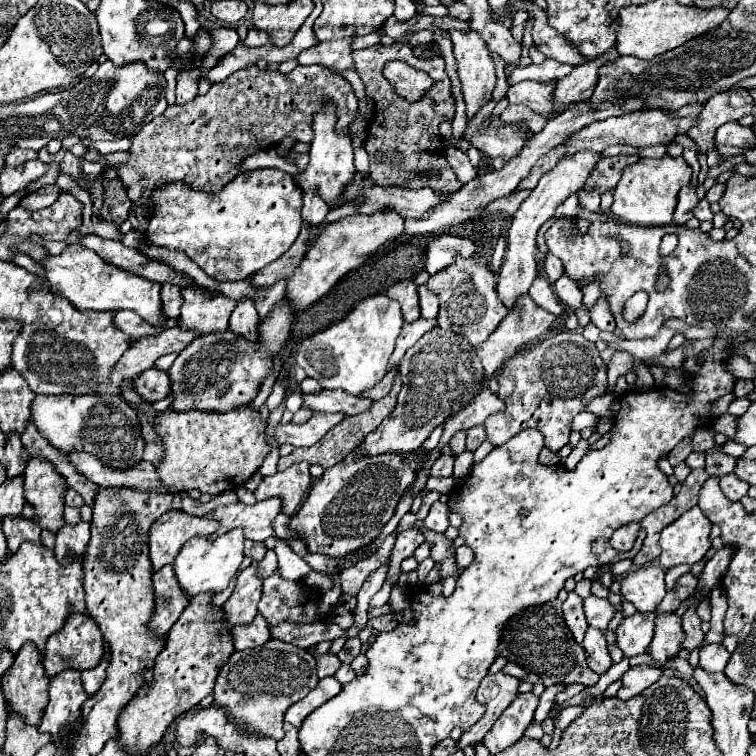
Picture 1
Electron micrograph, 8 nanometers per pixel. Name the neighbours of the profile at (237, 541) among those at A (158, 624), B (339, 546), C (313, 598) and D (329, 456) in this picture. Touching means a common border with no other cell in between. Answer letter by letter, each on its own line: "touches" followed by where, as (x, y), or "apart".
A: touches (178, 583)
B: apart
C: apart
D: apart

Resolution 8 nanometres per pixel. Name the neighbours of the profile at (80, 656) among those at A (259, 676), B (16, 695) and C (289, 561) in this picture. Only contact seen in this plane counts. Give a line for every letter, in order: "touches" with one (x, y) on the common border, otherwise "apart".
A: apart
B: touches (44, 667)
C: apart

